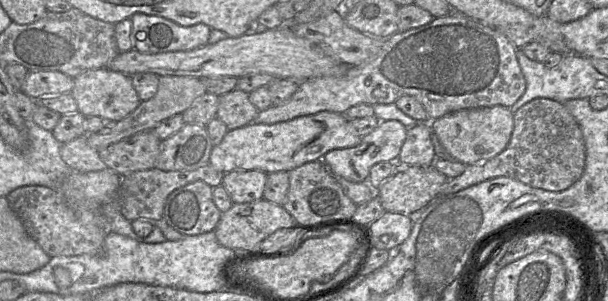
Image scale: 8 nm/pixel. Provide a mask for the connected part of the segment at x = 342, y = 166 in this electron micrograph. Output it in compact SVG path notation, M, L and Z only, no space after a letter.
M381 121L374 131L361 138L357 146L333 149L324 155L322 160L334 176L342 177L350 182L368 183L369 171L373 165L379 162L397 162L406 136L407 128L399 121Z

